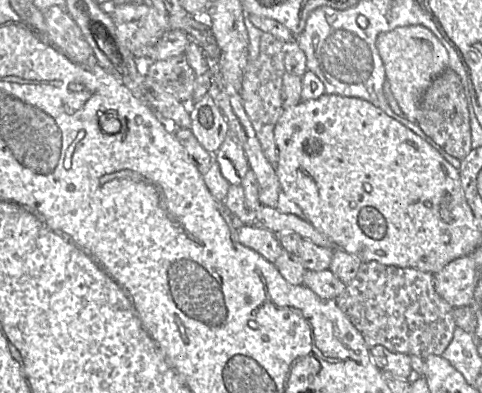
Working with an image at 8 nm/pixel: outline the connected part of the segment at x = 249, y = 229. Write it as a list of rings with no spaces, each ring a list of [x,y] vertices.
[[[241,225],[238,238],[242,245],[256,251],[271,263],[274,263],[282,252],[277,233],[266,228]]]

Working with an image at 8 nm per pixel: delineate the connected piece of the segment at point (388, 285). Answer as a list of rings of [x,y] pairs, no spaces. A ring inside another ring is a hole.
[[[376,261],[362,263],[356,276],[335,300],[369,347],[381,345],[391,352],[416,355],[423,359],[432,354],[442,355],[457,327],[454,307],[436,292],[433,274],[411,267],[384,265]]]

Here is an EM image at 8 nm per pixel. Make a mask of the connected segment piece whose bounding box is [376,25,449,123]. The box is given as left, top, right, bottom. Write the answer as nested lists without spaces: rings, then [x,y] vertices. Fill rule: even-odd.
[[[421,25],[402,26],[380,33],[376,46],[385,66],[386,80],[402,109],[401,116],[417,123],[423,93],[439,74],[449,68],[449,55],[445,46],[429,29]]]

